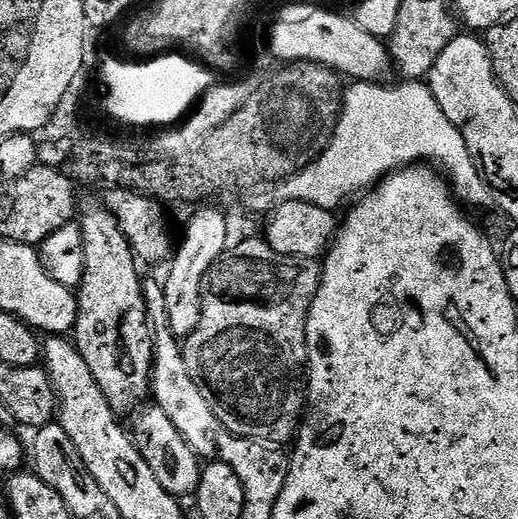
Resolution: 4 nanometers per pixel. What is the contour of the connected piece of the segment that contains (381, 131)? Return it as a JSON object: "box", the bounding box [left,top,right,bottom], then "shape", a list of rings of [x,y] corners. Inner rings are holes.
{"box":[282,82,495,210],"shape":[[[355,82],[346,89],[343,111],[339,113],[339,124],[335,127],[335,136],[331,140],[331,145],[306,170],[296,172],[291,179],[283,181],[282,199],[300,200],[322,208],[339,210],[350,196],[358,197],[366,193],[392,172],[418,165],[420,162],[430,162],[446,173],[458,193],[463,192],[468,205],[469,203],[480,204],[483,208],[494,209],[495,193],[491,191],[491,186],[484,180],[479,165],[469,154],[469,146],[465,146],[465,138],[461,138],[457,126],[453,126],[453,122],[445,118],[441,106],[437,106],[437,98],[433,98],[430,87],[423,82],[403,82],[400,88],[382,88],[381,84]]]}

